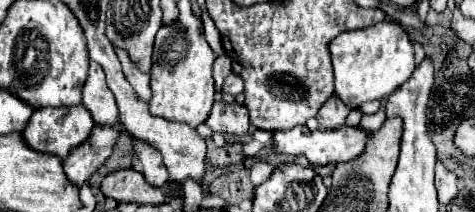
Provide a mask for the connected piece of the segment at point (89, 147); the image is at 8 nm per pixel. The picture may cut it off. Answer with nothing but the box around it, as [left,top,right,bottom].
[63,123,121,187]

